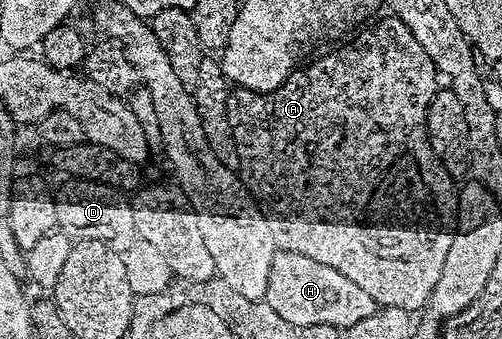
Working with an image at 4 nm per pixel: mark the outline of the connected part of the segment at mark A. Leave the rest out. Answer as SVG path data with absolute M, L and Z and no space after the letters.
M386 16L386 18L378 17L376 20L370 21L368 24L362 25L360 29L352 35L353 38L346 46L341 46L338 50L333 50L330 54L325 54L322 58L317 58L314 62L298 65L287 76L287 80L283 80L283 84L279 84L279 88L274 90L244 90L242 88L233 88L229 91L229 99L227 100L227 120L231 120L231 132L235 136L235 144L239 152L239 177L244 186L252 195L253 201L260 207L266 219L270 222L271 235L274 236L274 244L277 250L290 250L291 252L299 252L299 256L308 256L311 260L315 260L315 264L327 264L327 268L335 268L335 272L343 272L343 276L347 276L347 280L359 284L359 288L363 288L363 292L371 295L371 300L377 302L378 307L390 306L391 308L403 308L410 312L420 311L422 308L428 307L429 299L433 297L435 292L435 284L439 284L439 276L443 276L445 265L447 264L447 252L451 252L451 244L453 243L453 235L455 233L455 223L459 218L459 198L453 194L454 175L446 172L441 161L435 156L435 152L429 143L427 136L427 108L431 104L431 100L437 95L438 88L436 86L437 65L431 60L431 56L427 56L427 52L423 52L423 47L419 45L419 40L415 40L415 36L411 32L411 28L407 28L407 24L403 24L403 20Z

